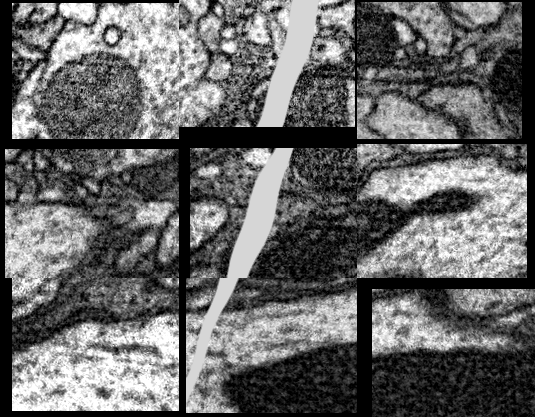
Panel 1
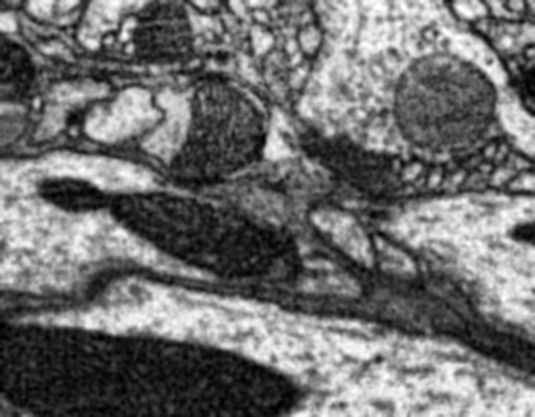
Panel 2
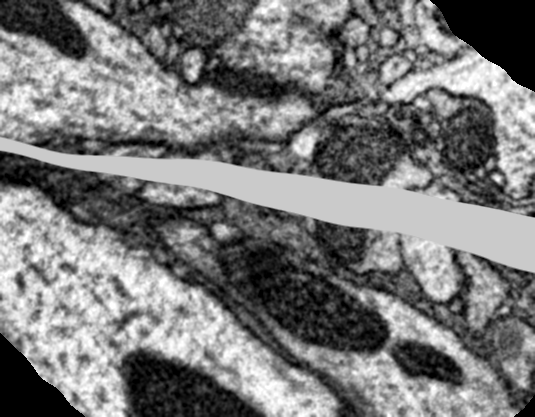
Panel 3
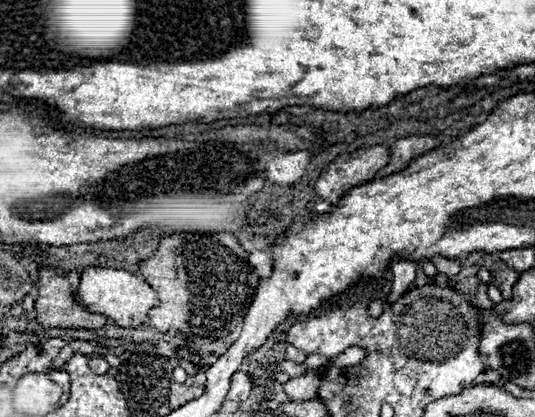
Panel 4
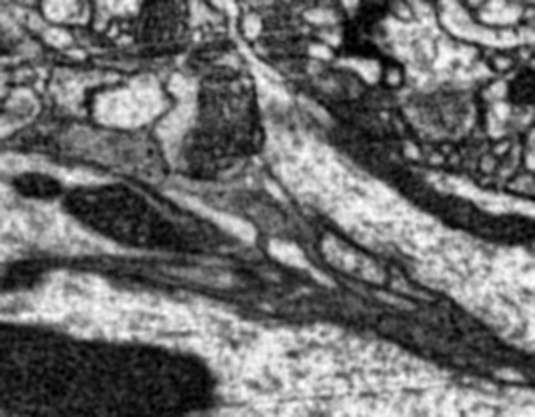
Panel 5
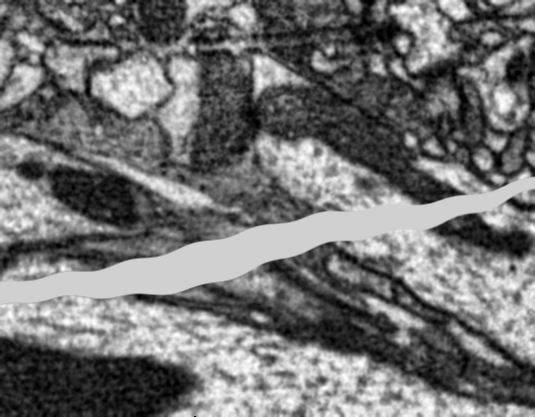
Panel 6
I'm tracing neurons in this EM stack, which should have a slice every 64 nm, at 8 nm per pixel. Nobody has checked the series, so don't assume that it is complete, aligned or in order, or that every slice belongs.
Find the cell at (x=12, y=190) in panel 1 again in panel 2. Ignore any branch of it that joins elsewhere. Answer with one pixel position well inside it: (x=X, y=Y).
(x=526, y=182)

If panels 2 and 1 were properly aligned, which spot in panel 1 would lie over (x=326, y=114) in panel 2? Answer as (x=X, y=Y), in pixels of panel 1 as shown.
(x=187, y=96)

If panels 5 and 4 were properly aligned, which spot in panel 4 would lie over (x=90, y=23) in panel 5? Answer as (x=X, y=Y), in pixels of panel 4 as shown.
(x=72, y=376)

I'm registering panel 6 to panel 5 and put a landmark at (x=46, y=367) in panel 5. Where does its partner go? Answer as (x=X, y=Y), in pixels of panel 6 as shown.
(x=49, y=380)

